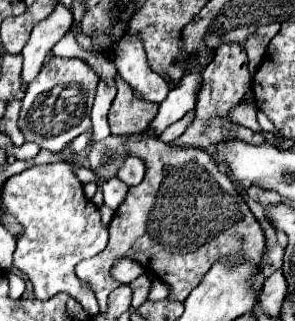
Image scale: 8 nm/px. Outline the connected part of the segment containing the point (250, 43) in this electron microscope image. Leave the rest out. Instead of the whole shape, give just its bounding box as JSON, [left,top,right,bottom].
[245,24,279,74]

